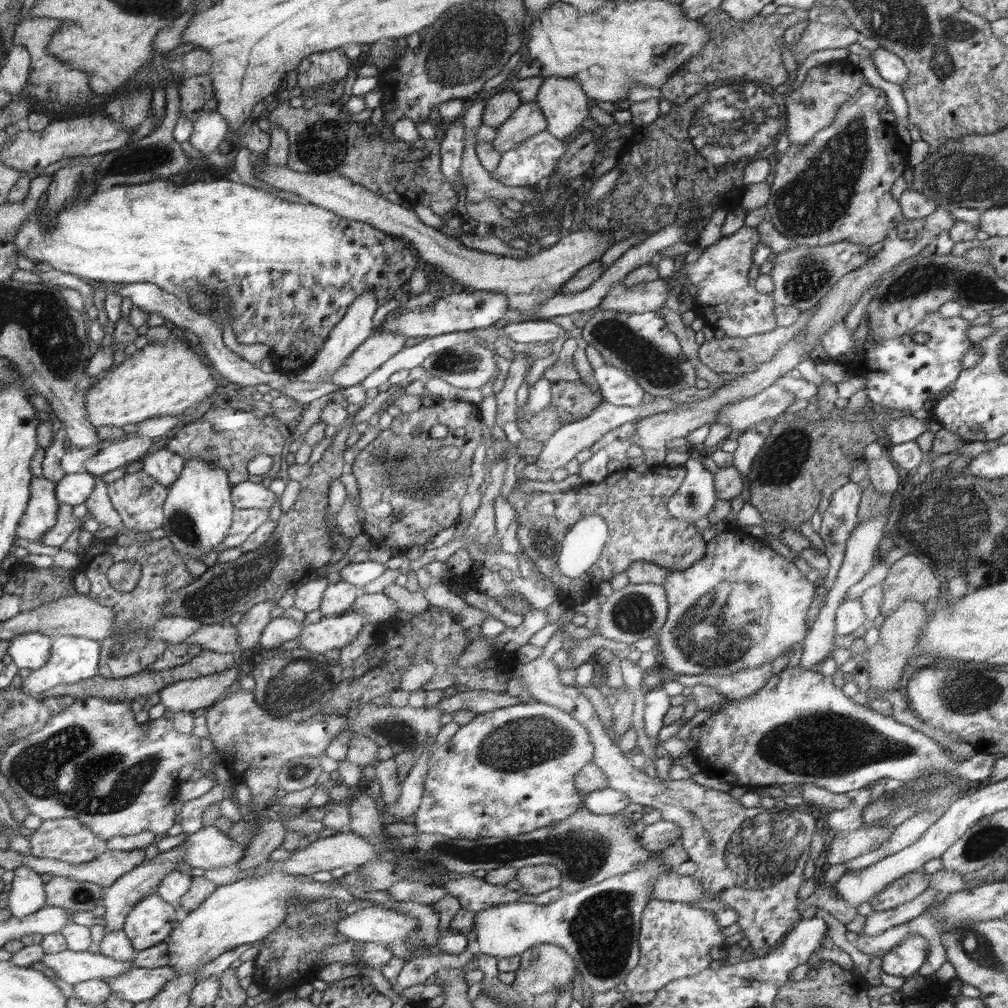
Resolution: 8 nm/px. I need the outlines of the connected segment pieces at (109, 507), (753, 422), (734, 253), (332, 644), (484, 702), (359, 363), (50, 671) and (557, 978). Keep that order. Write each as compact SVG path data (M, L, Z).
M93 475L95 478L94 490L86 500L85 506L88 513L92 515L91 519L96 520L98 524L105 524L106 528L116 529L116 534L123 530L130 530L124 527L122 518L118 515L116 509L108 496L108 483L100 475Z
M774 384L762 392L724 405L717 414L717 422L728 424L731 437L754 428L759 423L773 422L796 401L794 393Z
M743 225L735 233L706 247L694 263L685 264L682 271L678 271L673 278L676 282L678 276L688 276L698 289L694 309L706 325L713 329L721 328L726 336L746 338L753 334L770 332L777 327L772 294L760 294L755 286L748 283L748 270L753 262L752 253L756 244L761 242L760 237L756 227Z
M356 611L342 615L324 616L313 624L306 624L297 640L300 649L324 655L332 649L342 649L358 638L365 618Z
M490 690L460 691L455 695L443 698L437 707L442 713L455 713L464 710L477 715L492 712L498 708L506 708L520 703L518 697L504 693L496 693Z
M373 333L331 374L330 381L342 388L360 384L389 358L400 353L406 339L400 333Z
M58 636L52 642L52 654L46 664L33 670L29 676L23 678L21 688L32 697L53 689L58 685L73 685L78 681L88 681L99 674L99 658L102 654L102 641L93 639Z
M557 944L534 945L519 957L516 986L534 997L550 989L563 989L576 977L576 961Z

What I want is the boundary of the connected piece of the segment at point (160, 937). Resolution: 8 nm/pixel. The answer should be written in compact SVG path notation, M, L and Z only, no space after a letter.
M156 892L134 905L122 929L129 937L134 950L140 952L166 942L181 915L177 907L168 904Z

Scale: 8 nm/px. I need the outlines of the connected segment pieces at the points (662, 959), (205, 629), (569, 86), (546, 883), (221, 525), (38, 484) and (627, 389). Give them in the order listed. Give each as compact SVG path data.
M653 898L641 916L638 965L624 979L628 991L660 991L678 978L687 978L711 967L710 950L725 946L726 937L721 929L712 911L696 908L691 903Z
M232 624L203 625L200 630L194 632L186 639L186 644L198 644L204 650L216 653L232 653L241 656L240 640L238 639L237 628Z
M543 78L534 102L541 106L547 120L547 131L554 138L568 140L589 114L588 96L576 79Z
M540 864L519 868L515 879L522 883L522 892L538 896L547 890L558 888L562 875L555 866Z
M191 458L185 461L179 479L167 488L168 498L164 505L162 528L173 548L200 561L206 553L214 551L229 535L232 529L234 483L229 480L225 467L217 466L206 458Z
M40 476L34 477L32 484L33 494L17 534L20 539L38 543L57 525L60 502L56 494L57 483L54 481Z
M590 344L586 346L585 353L593 367L603 400L619 407L637 407L647 401L645 390L625 370L606 362Z

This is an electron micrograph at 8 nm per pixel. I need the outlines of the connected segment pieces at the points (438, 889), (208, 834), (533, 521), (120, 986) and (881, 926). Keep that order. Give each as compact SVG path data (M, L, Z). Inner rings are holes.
M402 880L395 882L386 890L394 900L400 902L418 902L418 904L430 904L438 902L447 895L447 890L436 882L410 882Z
M203 826L197 832L189 834L182 846L185 848L183 860L195 872L237 864L245 855L246 847L215 826Z
M655 465L642 473L624 469L612 473L600 484L585 483L570 492L520 492L519 488L513 488L508 502L518 516L516 538L524 547L523 553L554 583L570 609L578 596L585 592L592 594L597 584L610 582L632 563L647 561L670 572L686 570L705 556L708 544L704 542L703 531L694 523L670 516L666 508L686 473L684 466ZM585 515L601 515L608 526L608 538L600 559L582 577L572 579L560 573L557 556L565 535Z
M134 966L126 973L106 979L110 992L134 1004L150 1001L164 990L166 983L176 979L176 970L170 966L160 968L138 968Z
M928 887L922 894L914 898L914 900L905 902L896 908L887 911L871 912L867 915L865 927L861 934L871 937L878 936L893 926L908 922L910 919L920 916L931 906L935 896L940 893L941 891Z

